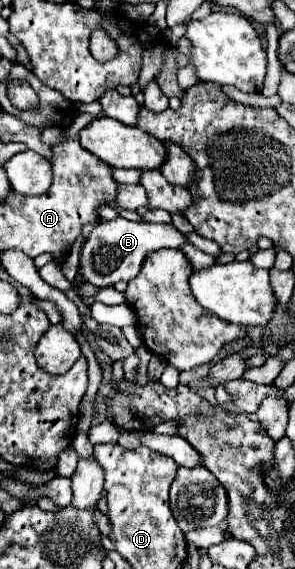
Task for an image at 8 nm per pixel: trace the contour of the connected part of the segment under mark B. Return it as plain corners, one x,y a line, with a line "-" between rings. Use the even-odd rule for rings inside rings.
115,218
109,222
99,222
91,234
85,240
83,252
81,252
81,274
85,276
85,280
97,288
105,288
105,286
113,286
115,282
123,280
129,282
133,280
145,258
151,252
157,252
161,248
183,248
187,242
187,236
181,234
173,224
155,224
155,222
129,222
125,218

